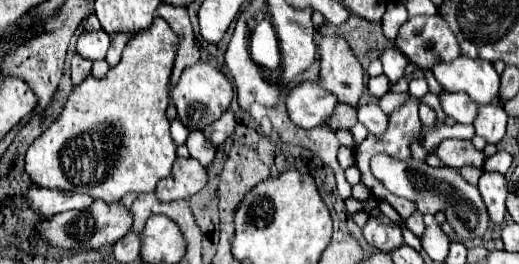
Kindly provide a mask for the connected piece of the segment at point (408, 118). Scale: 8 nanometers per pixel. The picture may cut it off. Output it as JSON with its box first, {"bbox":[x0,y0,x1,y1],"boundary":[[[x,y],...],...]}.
{"bbox":[356,100,422,218],"boundary":[[[412,100],[412,102],[406,104],[402,110],[394,112],[394,114],[390,116],[390,128],[388,128],[388,132],[386,132],[384,136],[380,136],[380,138],[378,138],[378,136],[368,136],[368,138],[356,148],[356,166],[358,166],[358,170],[360,170],[362,184],[370,188],[370,192],[374,194],[374,198],[392,204],[392,206],[398,210],[398,214],[400,214],[402,218],[410,218],[410,216],[412,216],[414,204],[408,202],[406,198],[394,196],[380,180],[376,180],[376,176],[374,176],[372,170],[370,170],[370,160],[372,160],[372,156],[376,156],[376,154],[386,154],[386,156],[396,158],[396,160],[408,160],[408,158],[410,158],[410,148],[408,148],[408,146],[410,146],[410,142],[412,142],[414,138],[418,138],[420,128],[422,128],[422,124],[420,124],[420,118],[418,118],[418,104],[416,104],[416,100]]]}

